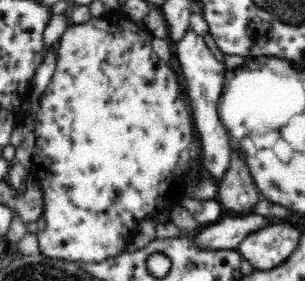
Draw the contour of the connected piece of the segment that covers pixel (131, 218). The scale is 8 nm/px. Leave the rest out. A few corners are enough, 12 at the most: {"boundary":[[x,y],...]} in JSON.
{"boundary":[[73,23],[34,114],[39,249],[99,264],[187,195],[154,35]]}

